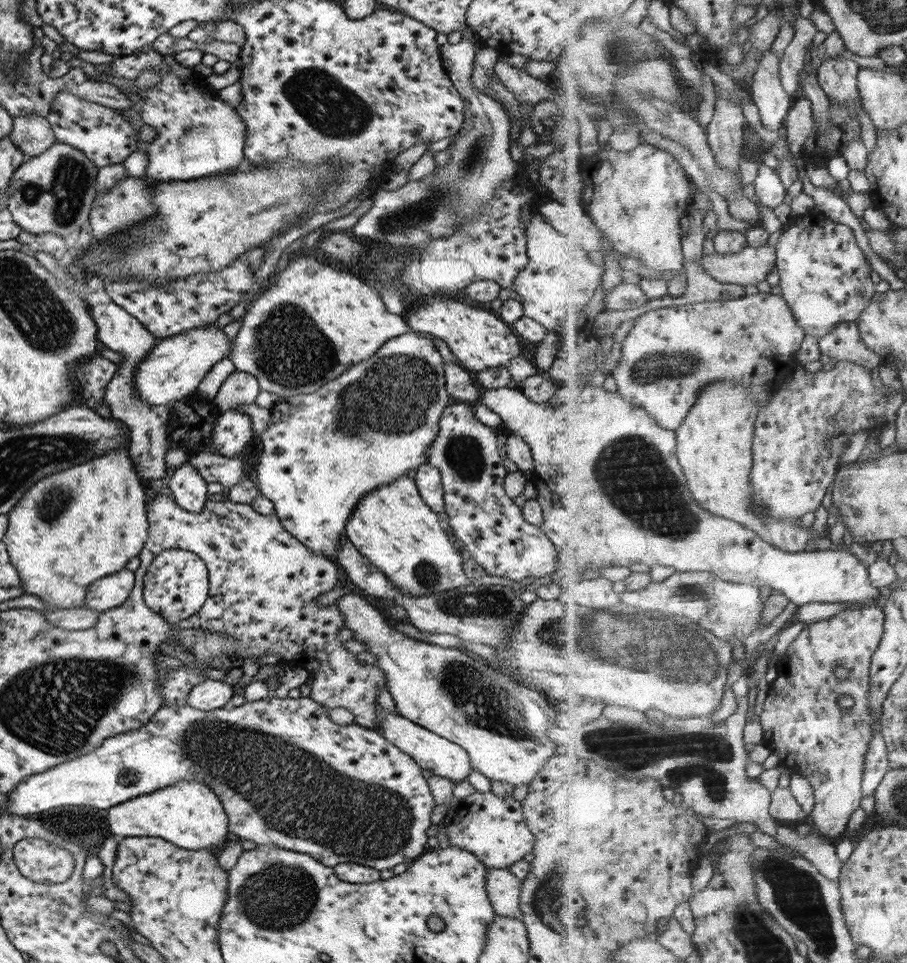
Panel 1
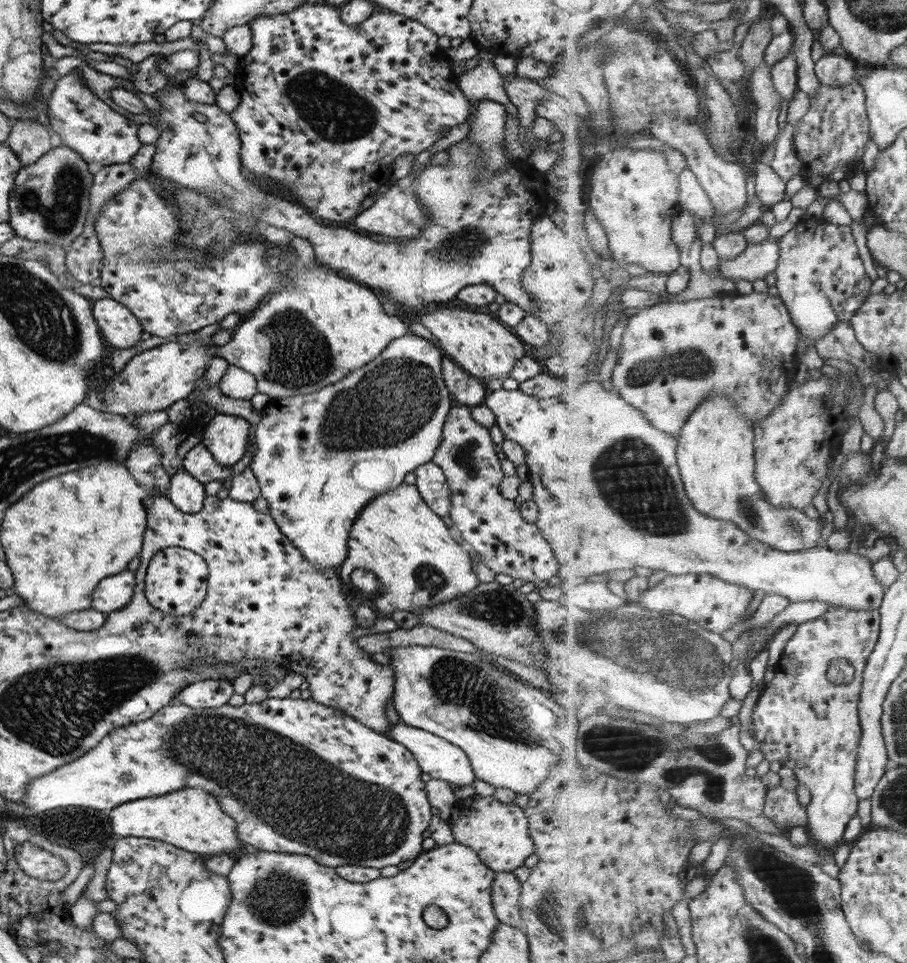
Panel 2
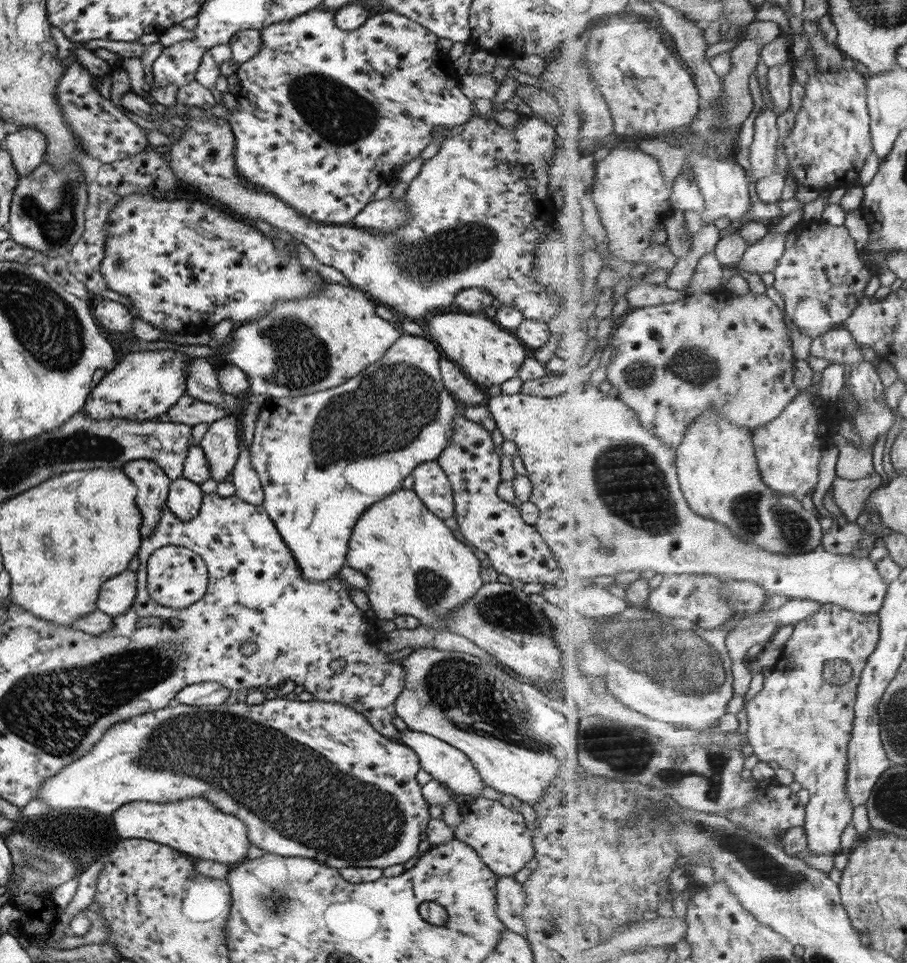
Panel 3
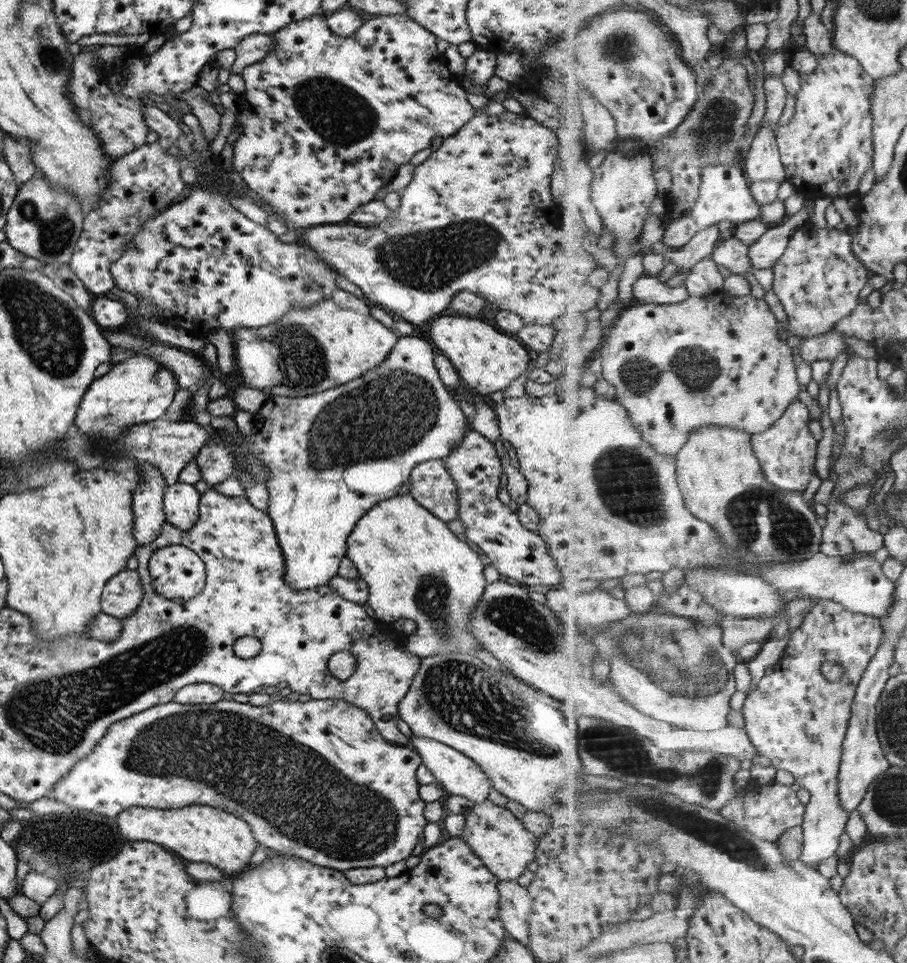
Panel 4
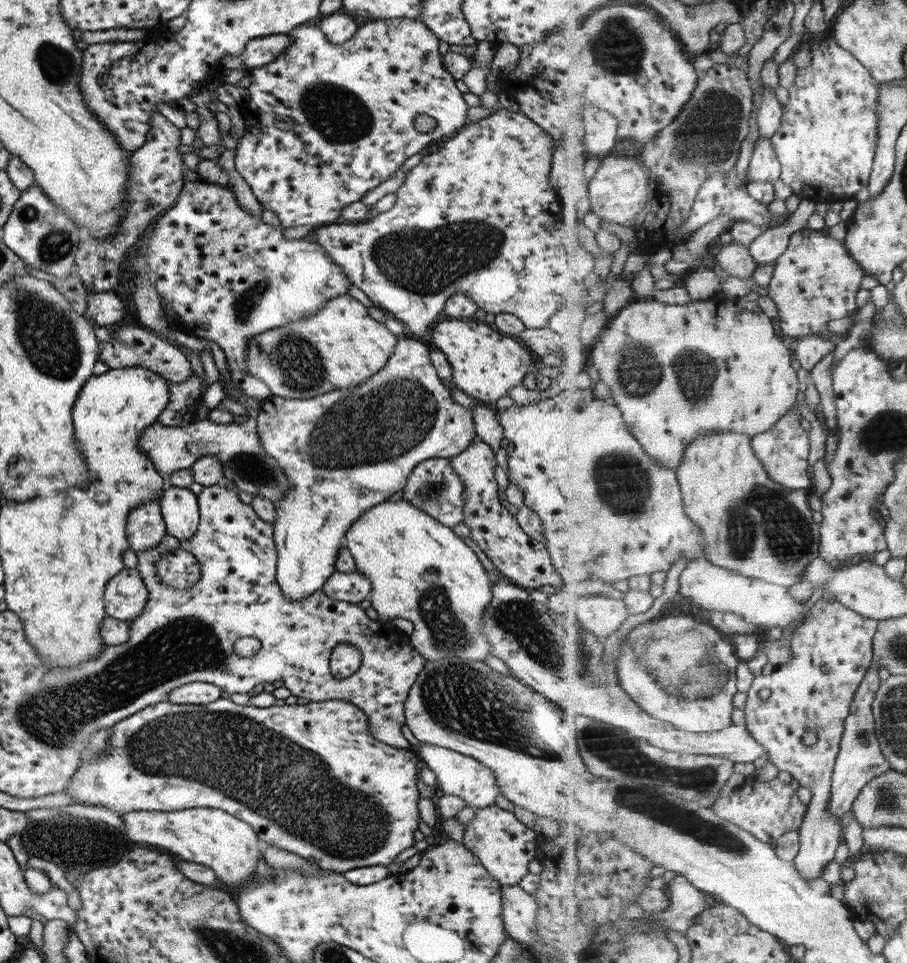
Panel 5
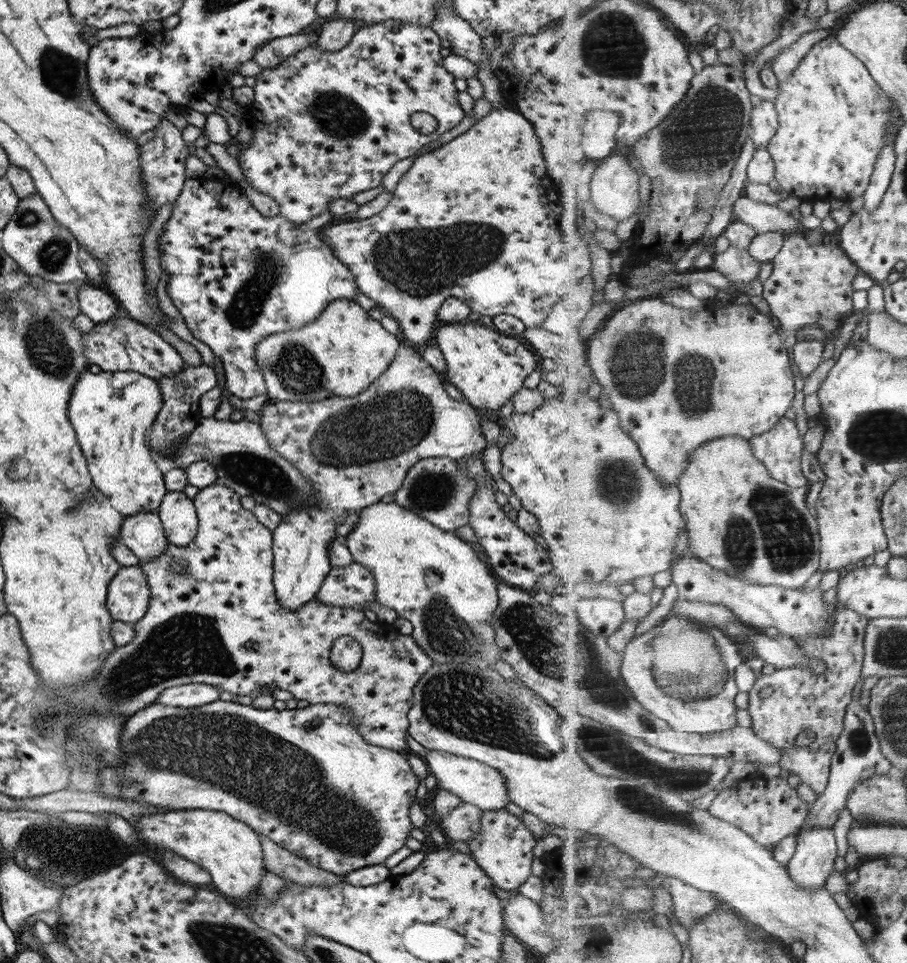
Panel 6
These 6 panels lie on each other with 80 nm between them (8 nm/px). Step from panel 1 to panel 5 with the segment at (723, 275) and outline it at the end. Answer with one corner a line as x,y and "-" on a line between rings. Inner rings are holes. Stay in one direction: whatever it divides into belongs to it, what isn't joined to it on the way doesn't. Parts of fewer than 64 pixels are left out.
804,199
799,210
787,216
783,222
765,229
764,233
749,247
751,256
760,265
775,265
776,260
788,249
792,234
805,229
807,220
813,216
818,200

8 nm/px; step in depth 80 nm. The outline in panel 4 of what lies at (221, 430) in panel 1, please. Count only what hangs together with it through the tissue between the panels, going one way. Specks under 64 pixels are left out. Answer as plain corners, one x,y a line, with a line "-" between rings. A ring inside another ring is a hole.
211,439
199,448
195,460
199,468
199,478
209,486
223,482
233,473
234,456
225,441

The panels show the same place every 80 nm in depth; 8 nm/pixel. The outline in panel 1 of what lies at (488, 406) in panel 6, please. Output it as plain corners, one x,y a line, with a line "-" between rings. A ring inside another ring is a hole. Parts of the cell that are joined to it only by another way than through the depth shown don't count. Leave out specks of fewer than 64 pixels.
437,295
423,301
407,316
406,325
413,333
439,338
455,356
459,366
472,375
488,368
507,368
509,360
520,354
519,340
497,313
471,306
463,300

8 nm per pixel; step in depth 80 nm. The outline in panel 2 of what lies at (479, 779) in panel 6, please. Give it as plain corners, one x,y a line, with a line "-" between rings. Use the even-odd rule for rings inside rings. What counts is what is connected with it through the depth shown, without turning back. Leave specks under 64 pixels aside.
401,720
390,723
385,735
397,744
404,746
413,755
421,772
426,772
430,778
444,780
453,790
460,786
467,786
467,784
471,785
475,779
467,755
458,746
447,742
440,736
413,728

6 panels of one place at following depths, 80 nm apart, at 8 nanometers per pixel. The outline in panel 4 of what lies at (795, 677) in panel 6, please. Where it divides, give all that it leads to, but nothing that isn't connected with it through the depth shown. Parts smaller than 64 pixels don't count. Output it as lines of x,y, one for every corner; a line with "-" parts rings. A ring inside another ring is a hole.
821,600
806,614
802,623
791,633
778,670
764,676
747,694
743,703
745,729
758,754
769,758
772,766
779,770
789,771
796,782
810,791
810,801
802,828
804,830
803,853
799,860
811,868
816,868
821,860
836,856
841,836
847,828
849,812
841,804
839,792
839,773
844,755
844,740
852,719
853,705
856,699
858,684
869,663
876,655
882,639
884,625
882,620
860,613
850,612
844,604
834,600
-
823,662
837,662
844,668
844,673
837,682
830,682
823,676

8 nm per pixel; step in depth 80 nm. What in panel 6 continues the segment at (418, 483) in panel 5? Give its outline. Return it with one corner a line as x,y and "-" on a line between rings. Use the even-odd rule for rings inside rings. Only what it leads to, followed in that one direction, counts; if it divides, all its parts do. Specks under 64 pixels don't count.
451,458
419,459
405,474
401,487
394,492
393,502
417,513
434,527
453,532
468,524
468,502
476,486
477,482
469,478
469,473
465,473

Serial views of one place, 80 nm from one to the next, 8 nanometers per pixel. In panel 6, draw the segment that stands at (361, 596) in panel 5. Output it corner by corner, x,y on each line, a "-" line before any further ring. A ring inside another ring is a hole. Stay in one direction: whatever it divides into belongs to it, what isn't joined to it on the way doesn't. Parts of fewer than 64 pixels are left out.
354,561
347,566
330,567
315,597
328,605
364,611
365,603
374,601
373,575

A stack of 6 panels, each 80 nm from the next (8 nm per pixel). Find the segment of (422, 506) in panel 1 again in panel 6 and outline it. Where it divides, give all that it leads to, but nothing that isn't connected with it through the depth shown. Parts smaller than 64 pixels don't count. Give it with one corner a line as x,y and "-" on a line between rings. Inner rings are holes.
377,501
362,508
355,526
342,541
352,560
363,564
373,575
374,601
383,608
391,608
398,618
411,623
412,639
433,663
467,664
491,670
493,662
502,659
489,626
489,618
497,606
496,586
499,581
475,547
451,531
434,527
417,513
393,501

